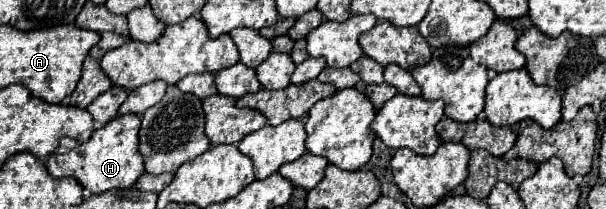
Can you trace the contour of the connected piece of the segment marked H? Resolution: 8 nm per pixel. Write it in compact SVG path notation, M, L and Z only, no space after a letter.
M128 113L96 129L86 143L62 137L56 151L48 157L48 173L52 177L74 177L84 189L92 193L104 193L108 189L130 189L144 173L144 161L138 151L138 129L140 117Z

